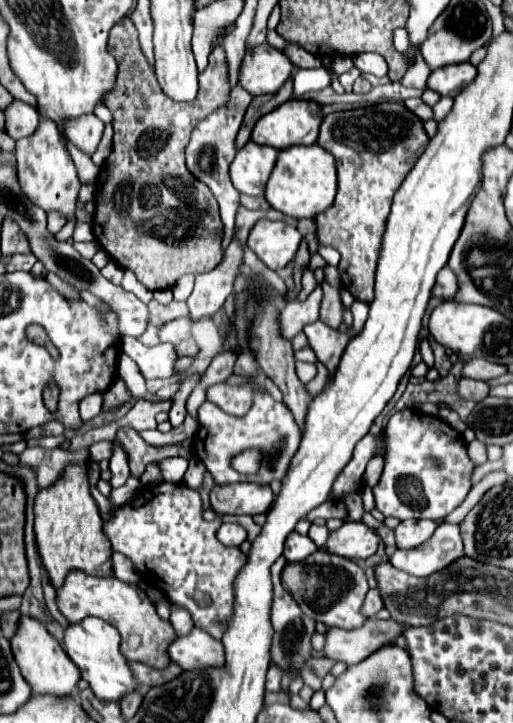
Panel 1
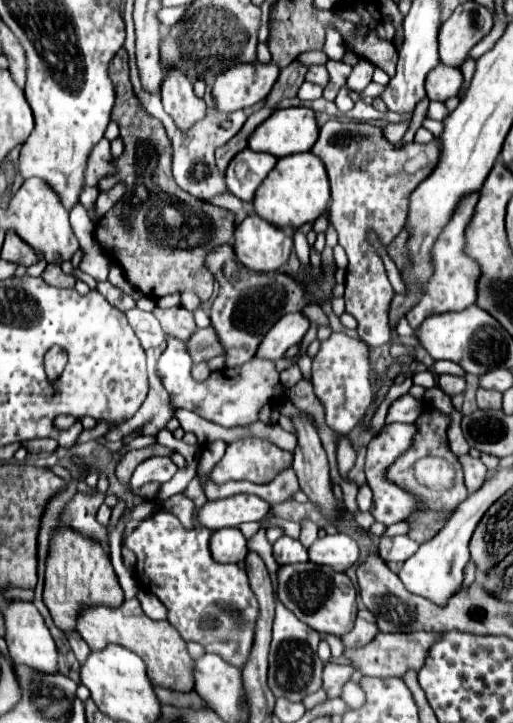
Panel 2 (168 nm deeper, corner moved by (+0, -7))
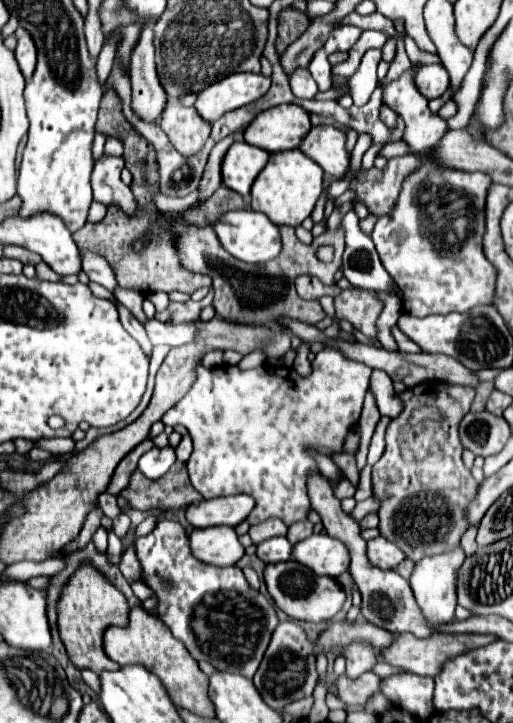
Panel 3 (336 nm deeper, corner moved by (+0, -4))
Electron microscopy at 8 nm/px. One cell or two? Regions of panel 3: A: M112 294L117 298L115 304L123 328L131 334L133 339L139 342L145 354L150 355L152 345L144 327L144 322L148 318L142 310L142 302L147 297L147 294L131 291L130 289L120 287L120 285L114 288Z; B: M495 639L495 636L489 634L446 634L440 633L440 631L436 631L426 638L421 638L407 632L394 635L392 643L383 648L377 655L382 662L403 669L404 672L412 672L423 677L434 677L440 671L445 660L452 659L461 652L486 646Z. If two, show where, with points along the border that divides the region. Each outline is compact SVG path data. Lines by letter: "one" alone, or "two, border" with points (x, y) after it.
A: two, border (117, 301), (120, 301), (143, 324)
B: one

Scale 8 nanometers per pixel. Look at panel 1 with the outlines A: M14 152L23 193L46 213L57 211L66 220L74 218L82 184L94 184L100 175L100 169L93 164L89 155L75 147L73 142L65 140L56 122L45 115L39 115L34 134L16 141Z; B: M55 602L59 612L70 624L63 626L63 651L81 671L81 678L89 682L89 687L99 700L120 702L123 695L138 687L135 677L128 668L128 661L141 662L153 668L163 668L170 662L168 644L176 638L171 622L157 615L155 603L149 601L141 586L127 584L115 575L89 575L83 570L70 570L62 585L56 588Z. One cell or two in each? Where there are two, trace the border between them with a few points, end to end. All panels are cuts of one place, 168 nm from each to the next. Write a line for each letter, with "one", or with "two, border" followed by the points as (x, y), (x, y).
A: two, border (67, 141), (67, 151), (82, 183)
B: two, border (70, 623), (86, 615), (93, 615), (107, 621), (118, 632), (119, 650), (128, 660)

